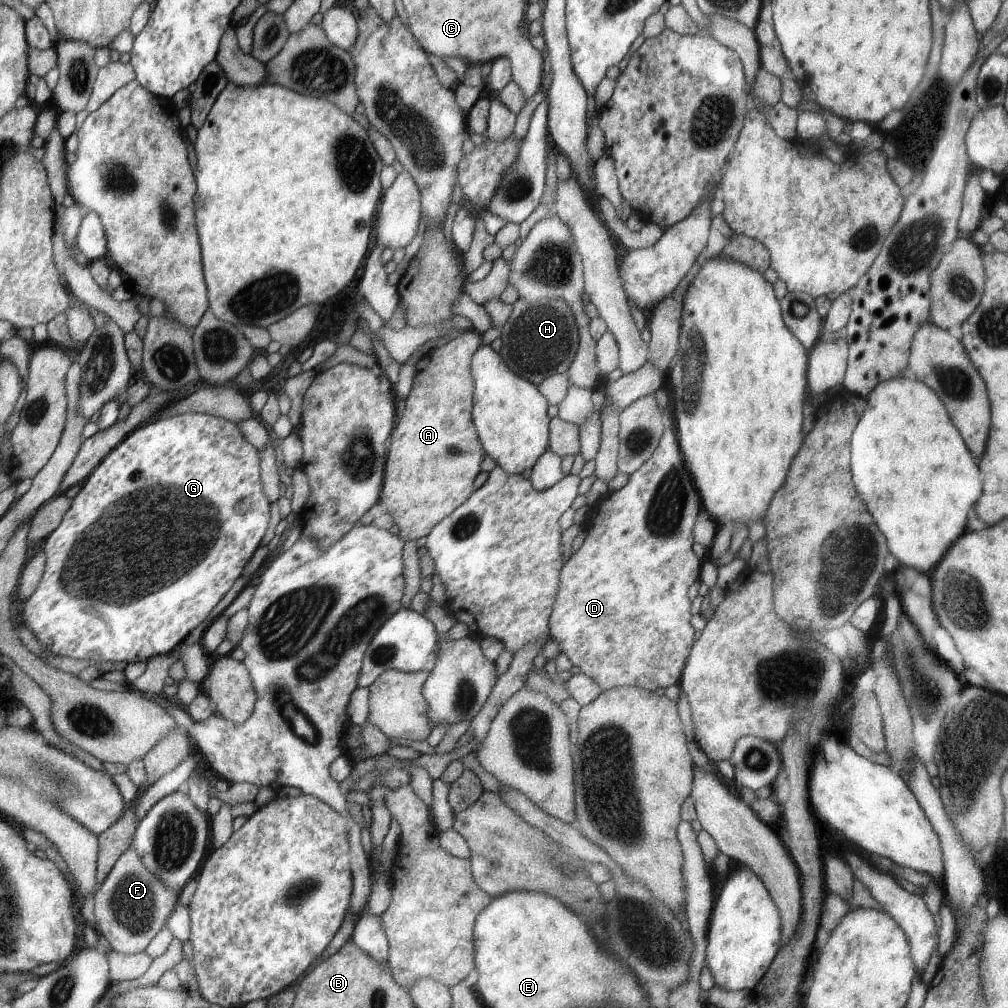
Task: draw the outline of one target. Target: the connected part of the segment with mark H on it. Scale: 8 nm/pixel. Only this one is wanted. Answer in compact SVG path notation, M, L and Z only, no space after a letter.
M518 297L499 338L502 340L499 352L511 370L537 386L548 376L566 372L579 349L579 328L573 310L557 298L533 301Z

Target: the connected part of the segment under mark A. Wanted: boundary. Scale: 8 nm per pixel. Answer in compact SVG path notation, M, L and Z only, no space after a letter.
M476 329L468 330L455 340L432 350L432 354L423 360L413 376L404 412L396 424L396 430L392 431L391 452L388 453L379 503L392 516L404 541L418 540L430 534L440 521L454 513L474 493L472 482L480 474L480 464L484 460L483 443L474 421L475 378L472 378L471 371L472 357L482 342L478 333Z

